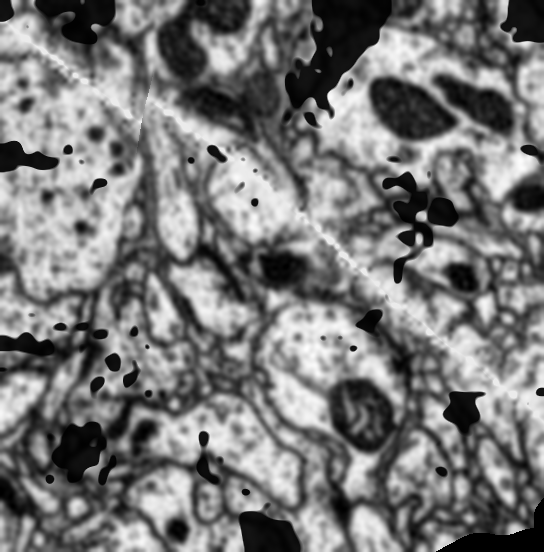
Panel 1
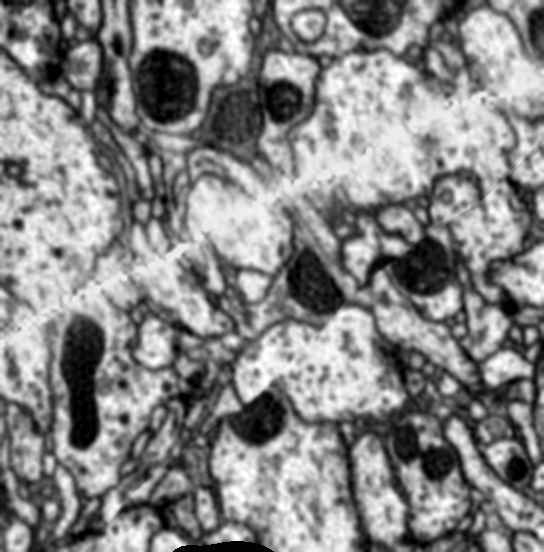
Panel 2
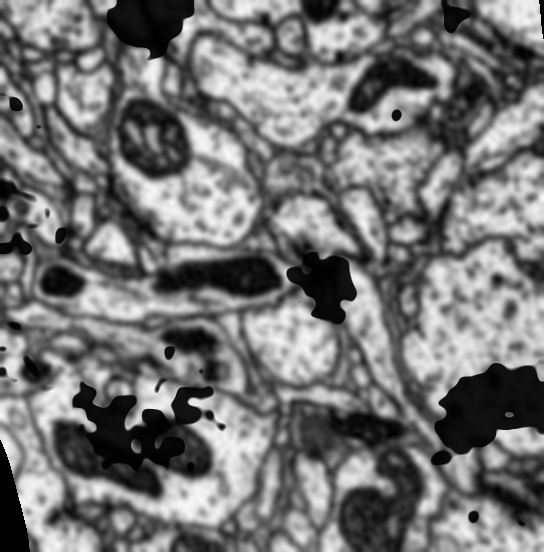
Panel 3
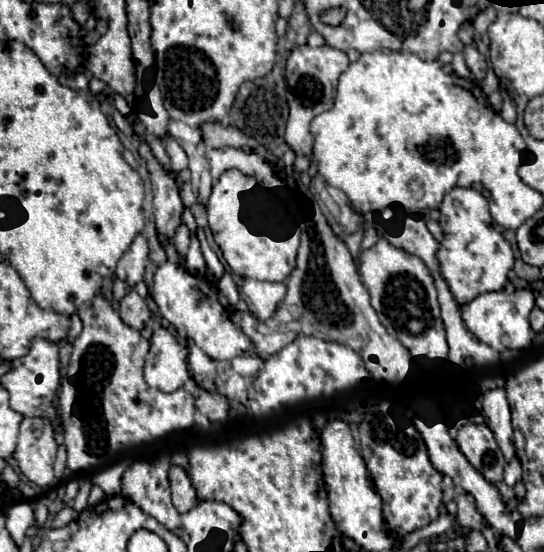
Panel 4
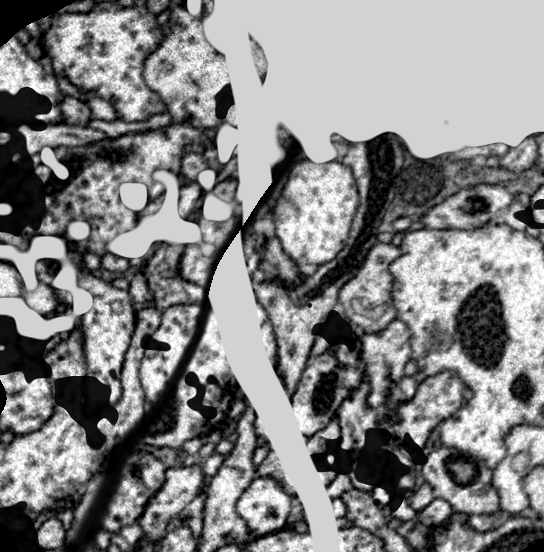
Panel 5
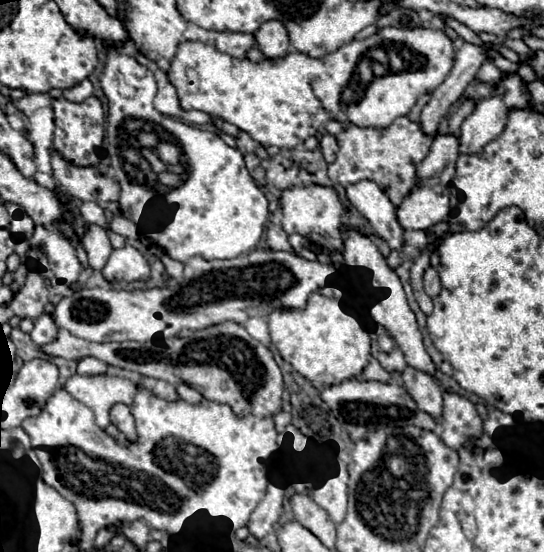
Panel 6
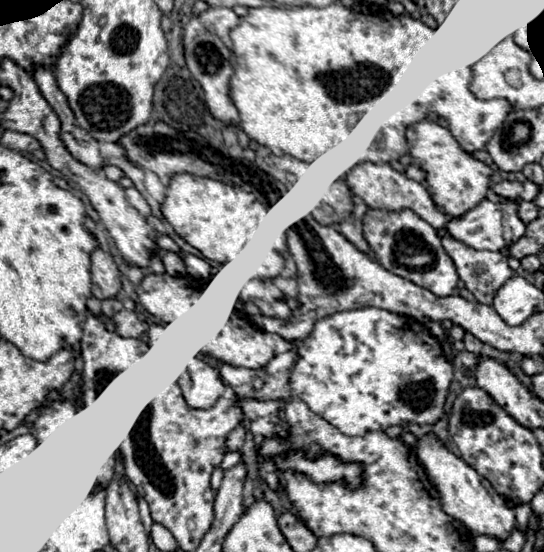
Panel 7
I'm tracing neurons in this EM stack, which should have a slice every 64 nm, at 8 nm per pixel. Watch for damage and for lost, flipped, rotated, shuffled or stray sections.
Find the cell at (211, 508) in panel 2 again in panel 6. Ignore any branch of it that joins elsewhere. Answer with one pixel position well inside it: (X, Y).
(270, 38)

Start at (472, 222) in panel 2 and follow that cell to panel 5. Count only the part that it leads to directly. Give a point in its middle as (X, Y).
(438, 398)

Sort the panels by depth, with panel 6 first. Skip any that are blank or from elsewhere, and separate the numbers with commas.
6, 3, 1, 5, 7, 4, 2

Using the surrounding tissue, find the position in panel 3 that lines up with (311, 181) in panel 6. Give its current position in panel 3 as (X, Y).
(305, 185)

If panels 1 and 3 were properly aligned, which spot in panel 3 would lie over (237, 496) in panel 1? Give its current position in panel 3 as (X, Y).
(265, 42)

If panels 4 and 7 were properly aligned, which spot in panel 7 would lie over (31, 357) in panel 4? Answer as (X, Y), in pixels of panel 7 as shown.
(43, 401)

